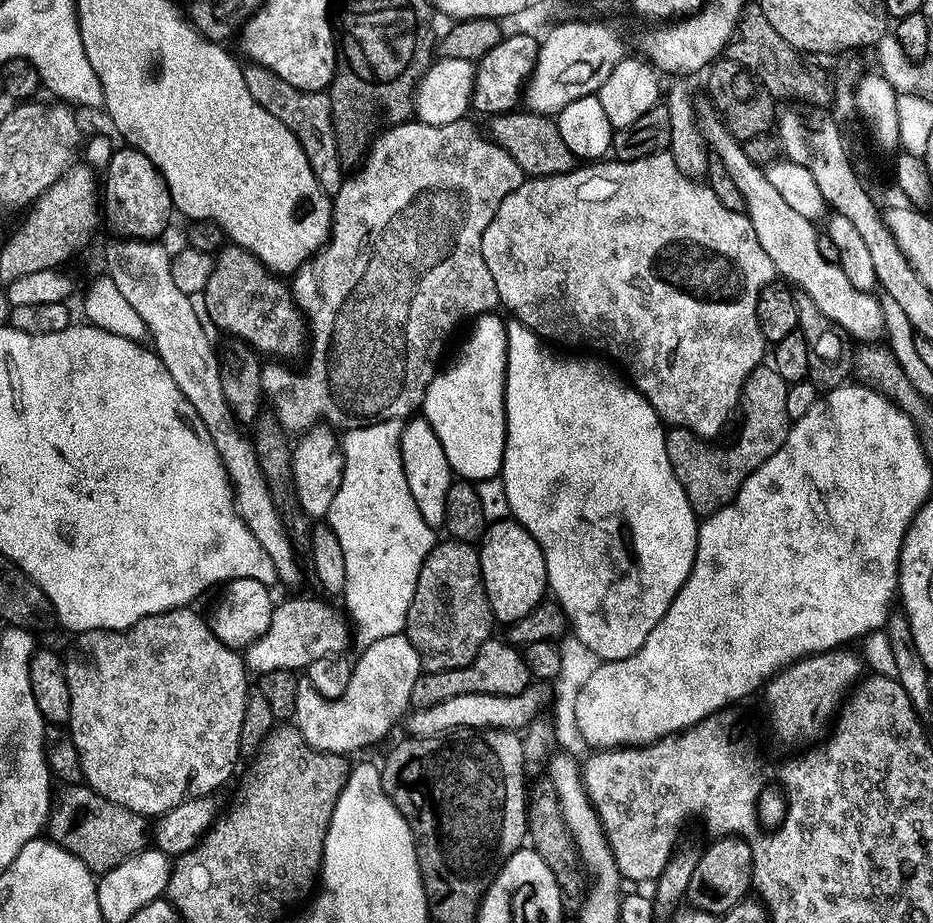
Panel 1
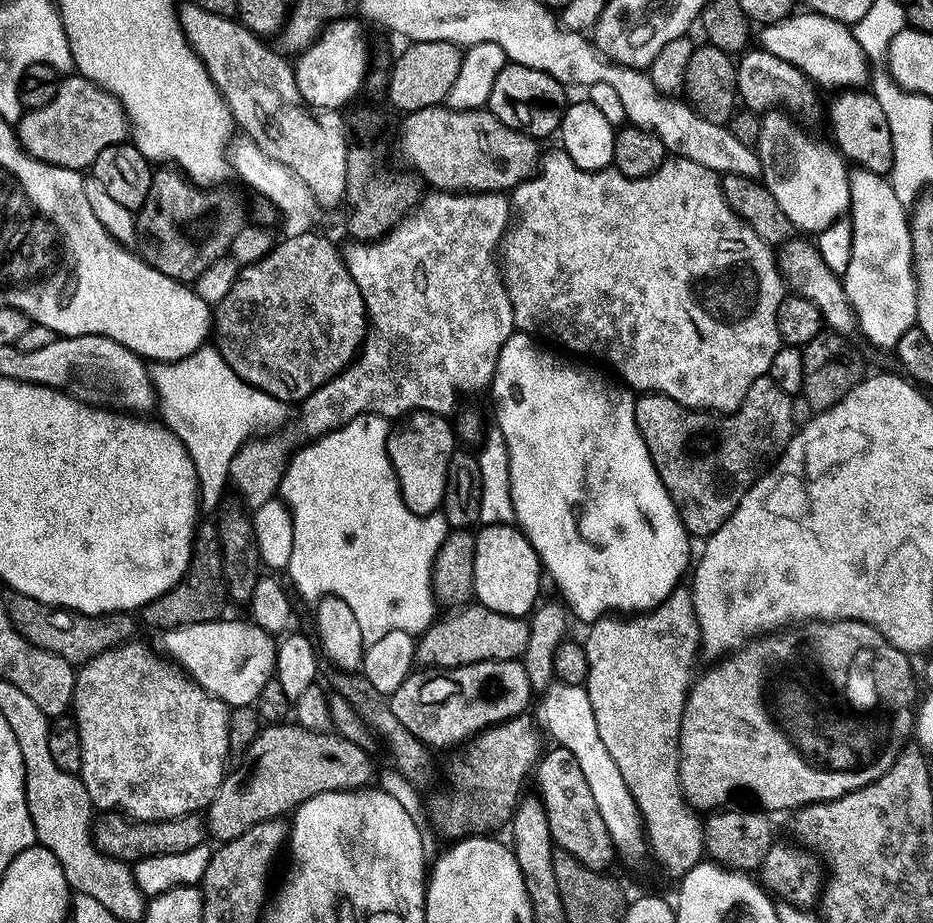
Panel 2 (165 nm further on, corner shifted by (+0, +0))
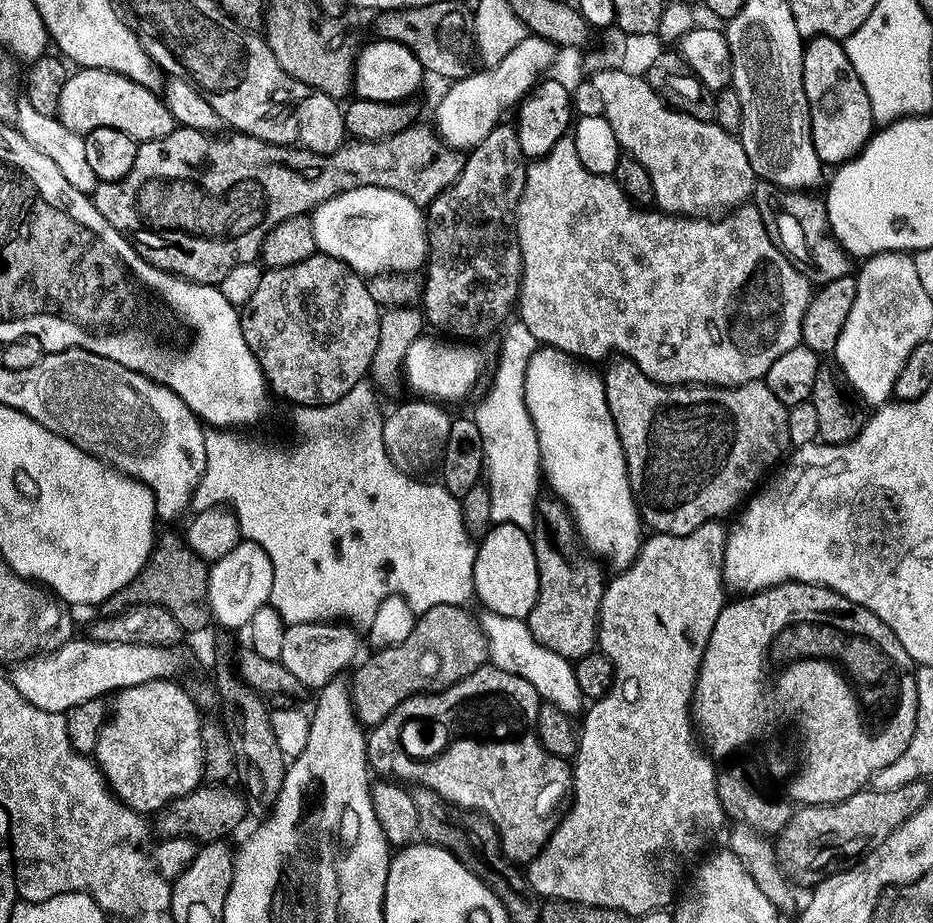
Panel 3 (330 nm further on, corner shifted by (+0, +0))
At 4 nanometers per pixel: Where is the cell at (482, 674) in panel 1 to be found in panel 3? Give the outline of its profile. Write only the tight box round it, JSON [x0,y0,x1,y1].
[367,666,572,866]

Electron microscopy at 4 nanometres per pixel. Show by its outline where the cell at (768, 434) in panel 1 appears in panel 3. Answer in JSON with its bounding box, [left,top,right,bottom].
[602,358,788,536]

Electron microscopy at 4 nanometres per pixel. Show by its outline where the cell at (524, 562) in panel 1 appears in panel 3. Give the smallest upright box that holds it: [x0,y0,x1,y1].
[472,523,539,619]

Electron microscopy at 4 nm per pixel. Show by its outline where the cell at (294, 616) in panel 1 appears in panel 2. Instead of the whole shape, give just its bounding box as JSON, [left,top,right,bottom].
[163,618,277,709]

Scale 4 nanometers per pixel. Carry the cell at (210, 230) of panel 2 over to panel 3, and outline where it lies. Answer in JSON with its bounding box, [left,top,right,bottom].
[90,122,442,286]

